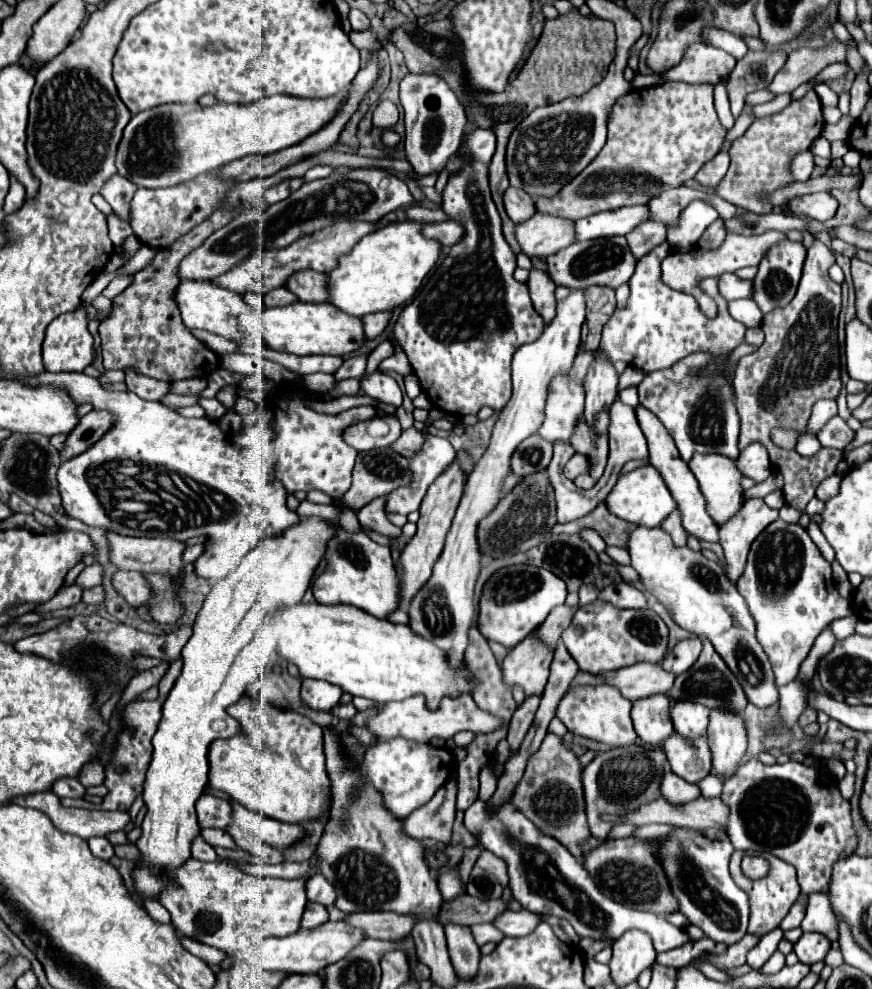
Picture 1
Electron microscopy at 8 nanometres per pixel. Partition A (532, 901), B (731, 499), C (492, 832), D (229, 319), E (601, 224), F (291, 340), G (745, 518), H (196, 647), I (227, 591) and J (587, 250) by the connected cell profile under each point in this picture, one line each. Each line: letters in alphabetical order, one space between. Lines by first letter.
A C
B
D
E
F
G
H I
J

